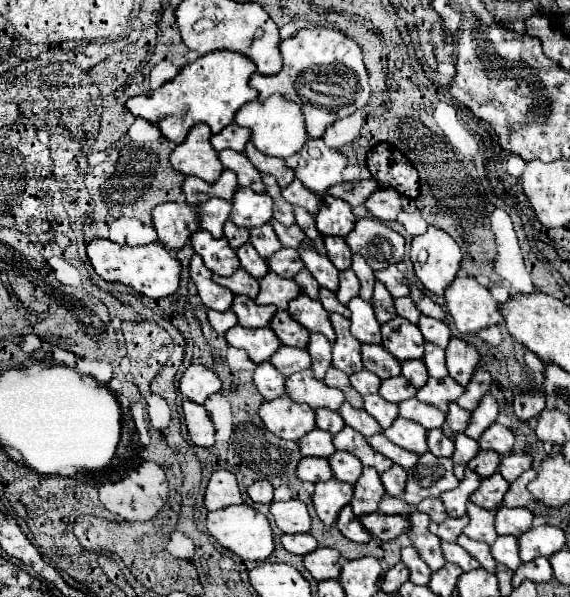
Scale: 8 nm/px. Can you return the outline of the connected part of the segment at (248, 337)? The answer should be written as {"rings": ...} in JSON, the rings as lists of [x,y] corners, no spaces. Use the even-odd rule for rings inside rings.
{"rings":[[[237,324],[225,334],[225,338],[229,346],[245,350],[255,364],[267,362],[273,356],[273,352],[277,352],[277,348],[281,346],[281,342],[277,342],[277,336],[273,334],[273,330],[269,330],[269,326],[251,330]]]}

